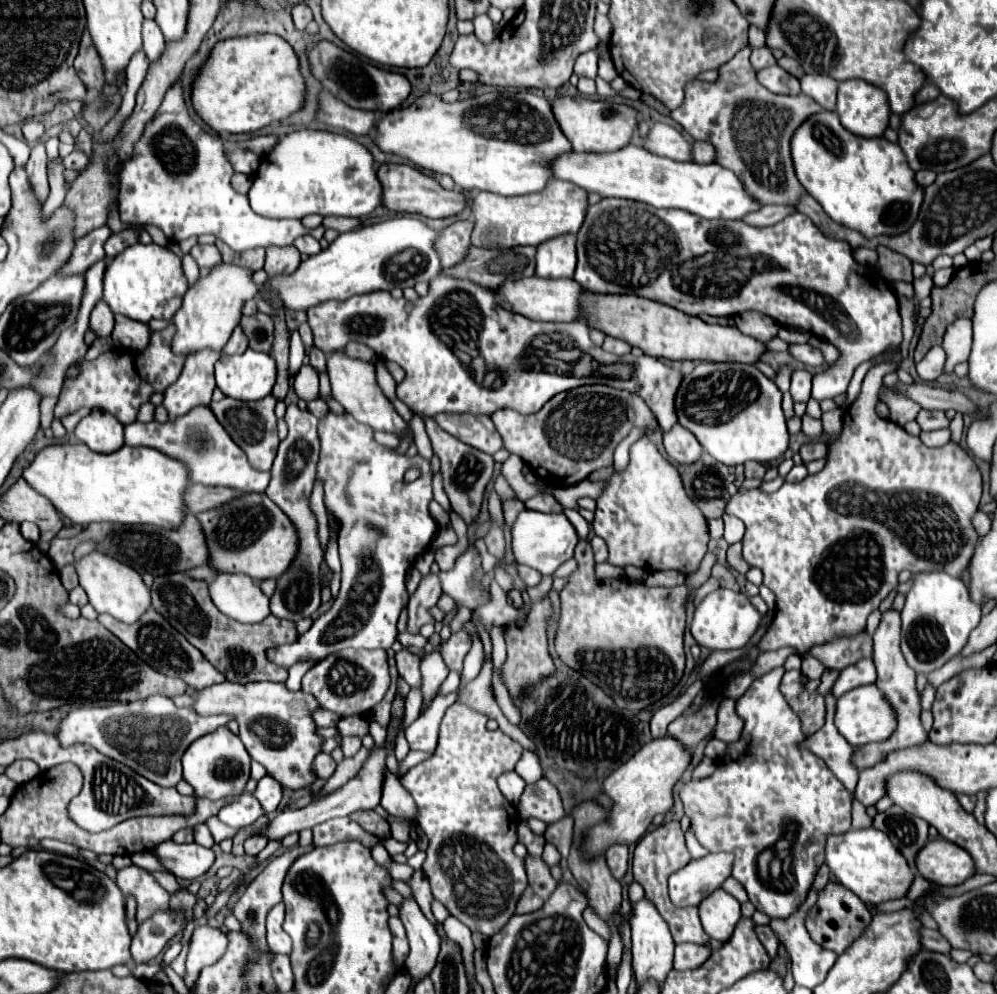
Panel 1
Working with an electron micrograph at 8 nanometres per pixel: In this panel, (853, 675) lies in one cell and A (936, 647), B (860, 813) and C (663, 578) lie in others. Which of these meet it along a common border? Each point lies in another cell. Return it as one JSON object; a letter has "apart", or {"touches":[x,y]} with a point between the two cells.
{"A":"apart","B":"apart","C":"apart"}

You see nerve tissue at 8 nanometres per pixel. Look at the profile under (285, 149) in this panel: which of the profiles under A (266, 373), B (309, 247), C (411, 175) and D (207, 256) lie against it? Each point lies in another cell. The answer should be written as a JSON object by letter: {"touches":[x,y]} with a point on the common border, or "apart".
{"A":"apart","B":"apart","C":{"touches":[380,186]},"D":"apart"}

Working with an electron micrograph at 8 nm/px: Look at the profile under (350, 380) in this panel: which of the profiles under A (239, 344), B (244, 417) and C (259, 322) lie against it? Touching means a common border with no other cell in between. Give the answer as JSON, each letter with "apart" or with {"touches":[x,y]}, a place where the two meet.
{"A":"apart","B":"apart","C":"apart"}

